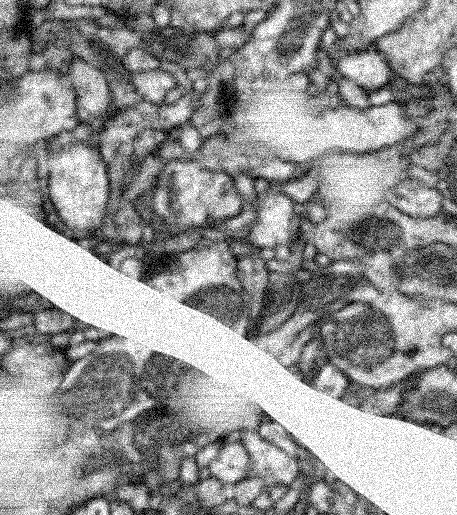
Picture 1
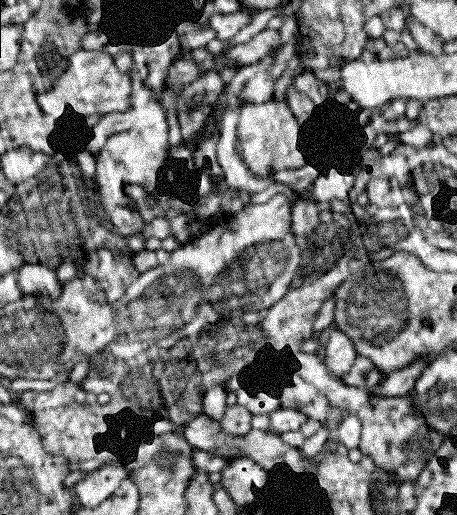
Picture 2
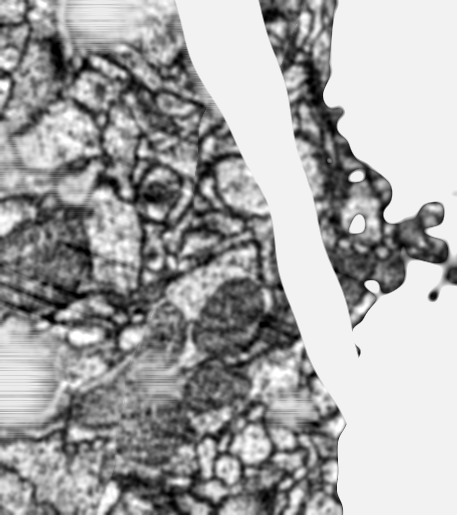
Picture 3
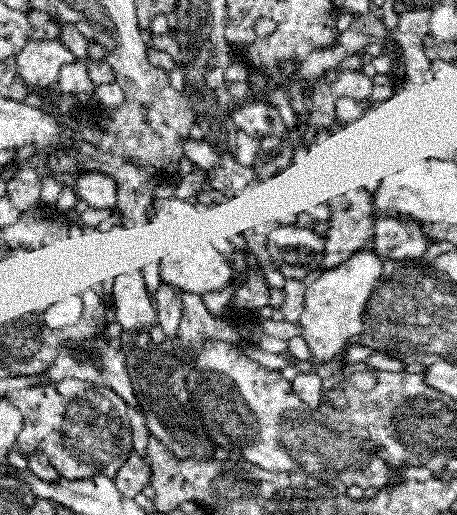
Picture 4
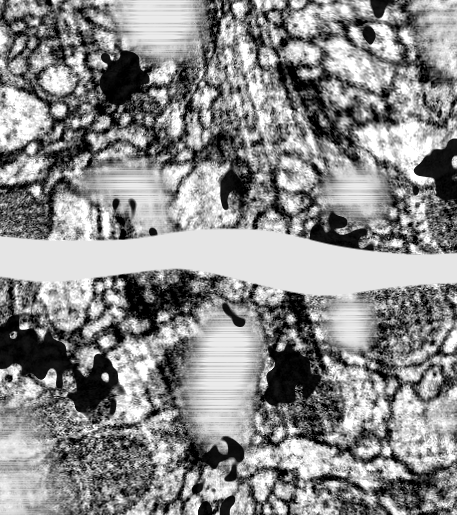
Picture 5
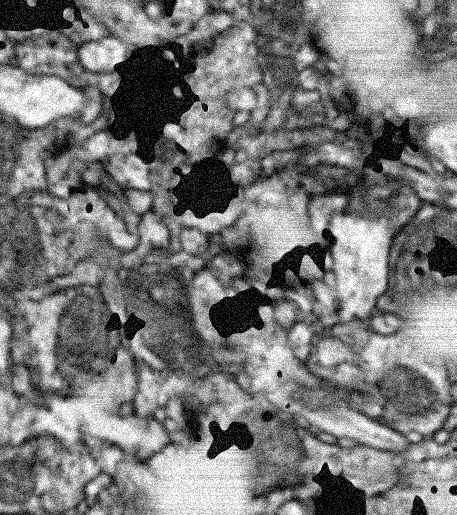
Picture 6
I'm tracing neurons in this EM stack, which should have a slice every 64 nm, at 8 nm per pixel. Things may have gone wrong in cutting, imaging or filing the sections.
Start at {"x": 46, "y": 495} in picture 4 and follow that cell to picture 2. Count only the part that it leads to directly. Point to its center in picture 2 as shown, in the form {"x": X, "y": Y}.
{"x": 363, "y": 376}

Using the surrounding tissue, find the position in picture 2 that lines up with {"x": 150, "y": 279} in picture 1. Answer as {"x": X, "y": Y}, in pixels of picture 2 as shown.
{"x": 200, "y": 238}

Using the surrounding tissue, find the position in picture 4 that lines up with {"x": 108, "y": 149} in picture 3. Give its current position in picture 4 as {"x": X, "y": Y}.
{"x": 363, "y": 205}

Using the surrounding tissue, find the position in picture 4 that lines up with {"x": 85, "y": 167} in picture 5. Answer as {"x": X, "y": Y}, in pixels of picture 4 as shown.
{"x": 333, "y": 249}

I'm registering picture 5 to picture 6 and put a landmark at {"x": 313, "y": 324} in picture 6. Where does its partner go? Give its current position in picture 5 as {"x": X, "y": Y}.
{"x": 79, "y": 348}

